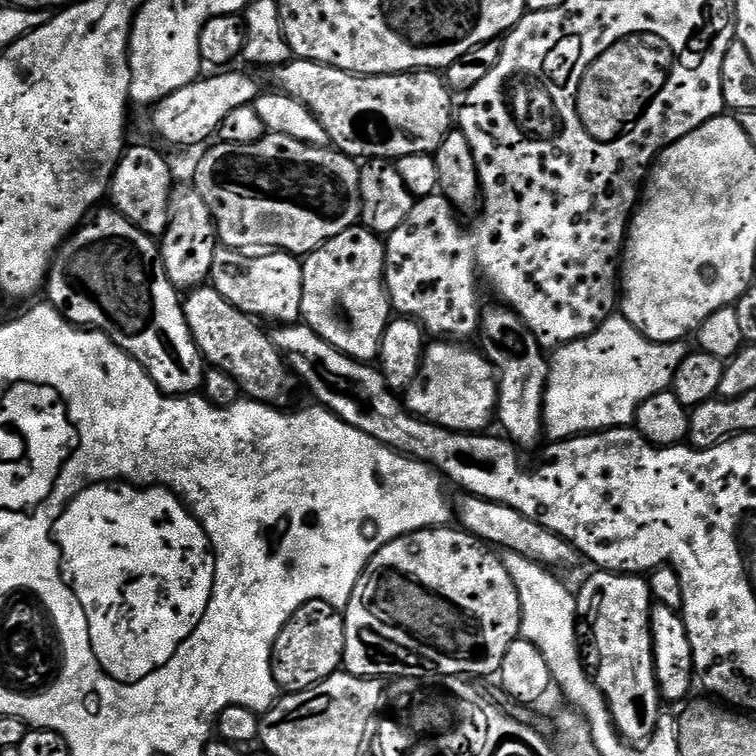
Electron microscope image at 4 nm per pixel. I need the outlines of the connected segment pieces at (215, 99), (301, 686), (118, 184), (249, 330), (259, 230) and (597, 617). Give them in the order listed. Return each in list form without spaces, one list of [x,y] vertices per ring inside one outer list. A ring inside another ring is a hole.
[[[220,70],[217,76],[205,75],[192,84],[174,90],[165,100],[158,101],[151,109],[152,128],[168,144],[200,144],[203,140],[211,141],[222,126],[226,114],[238,110],[238,106],[255,105],[262,94],[262,87],[248,72]]]
[[[325,600],[306,602],[306,606],[298,609],[290,618],[290,622],[286,622],[272,651],[272,673],[281,693],[310,690],[318,682],[341,671],[345,646],[343,611],[330,606],[330,602]]]
[[[136,144],[127,149],[120,161],[116,163],[116,172],[112,176],[110,200],[113,200],[115,211],[125,216],[134,226],[138,226],[146,235],[153,238],[163,237],[170,222],[172,205],[172,168],[168,160],[156,148],[147,148]]]
[[[211,286],[191,289],[183,297],[182,303],[186,326],[190,326],[190,334],[205,361],[215,371],[234,377],[245,397],[280,402],[276,400],[284,396],[284,383],[290,377],[290,369],[287,360],[274,346],[271,335],[263,332],[253,317],[226,302],[226,298],[222,298],[222,294]]]
[[[268,132],[258,142],[246,142],[245,144],[226,144],[216,142],[211,145],[212,149],[201,158],[196,164],[196,180],[194,187],[200,191],[206,206],[210,206],[210,214],[216,223],[216,231],[219,239],[229,248],[237,250],[279,250],[281,252],[291,252],[297,258],[303,258],[309,252],[318,250],[330,238],[342,234],[342,230],[355,228],[361,223],[360,219],[360,164],[353,157],[345,152],[337,152],[331,146],[321,146],[319,144],[307,144],[298,142],[294,138],[286,138],[282,134]]]
[[[603,570],[593,571],[593,576],[581,586],[580,592],[578,588],[578,595],[576,596],[576,611],[581,617],[584,616],[588,620],[592,620],[592,636],[596,639],[596,652],[600,655],[600,665],[594,671],[594,679],[596,685],[600,687],[601,694],[604,695],[604,701],[608,703],[608,709],[612,715],[612,720],[616,724],[616,729],[620,732],[625,740],[631,742],[633,745],[640,746],[645,742],[651,740],[652,735],[656,733],[656,724],[659,722],[662,715],[662,697],[660,694],[660,687],[656,681],[656,671],[654,670],[654,650],[652,649],[652,605],[654,603],[652,598],[652,591],[648,585],[647,579],[643,575],[633,574],[630,572],[605,572]]]

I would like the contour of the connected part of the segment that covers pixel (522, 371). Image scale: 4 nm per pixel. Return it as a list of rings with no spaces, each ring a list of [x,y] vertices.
[[[499,307],[483,309],[478,329],[479,339],[484,339],[482,351],[496,369],[498,377],[498,424],[500,420],[504,427],[503,435],[511,440],[517,449],[539,449],[540,439],[543,441],[546,436],[544,395],[548,389],[550,360],[523,318],[512,308]]]

